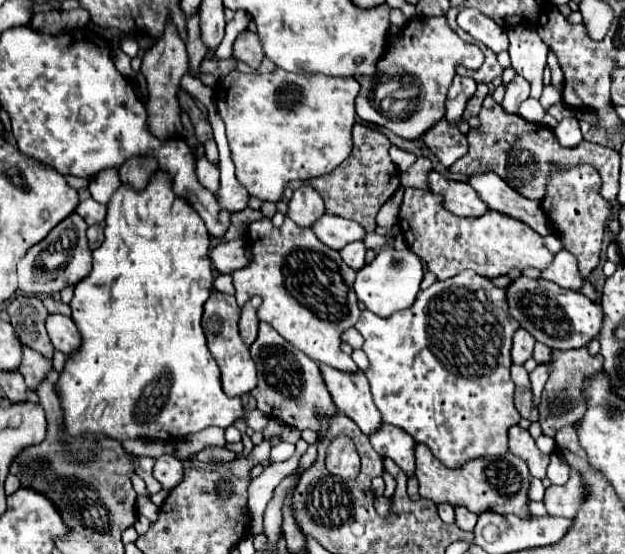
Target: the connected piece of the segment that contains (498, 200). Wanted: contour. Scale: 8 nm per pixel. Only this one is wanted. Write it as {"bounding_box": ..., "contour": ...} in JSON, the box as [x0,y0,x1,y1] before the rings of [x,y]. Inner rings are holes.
{"bounding_box":[468,173,552,235],"contour":[[[474,173],[468,175],[468,185],[472,185],[478,193],[478,197],[490,207],[500,213],[508,213],[510,217],[516,217],[524,223],[528,223],[532,229],[536,229],[540,235],[552,233],[550,223],[540,207],[540,203],[530,201],[516,193],[506,181],[502,181],[496,173]]]}

